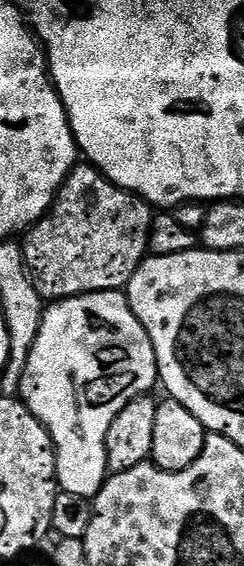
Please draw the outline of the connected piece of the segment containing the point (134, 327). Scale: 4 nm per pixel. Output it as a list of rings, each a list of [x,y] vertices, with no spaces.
[[[123,290],[118,291],[99,291],[98,293],[90,293],[89,295],[79,295],[73,299],[61,299],[59,301],[53,302],[51,306],[47,308],[44,312],[44,319],[40,323],[40,328],[38,329],[38,337],[34,341],[34,345],[30,349],[30,357],[26,361],[26,369],[22,373],[22,385],[20,386],[19,398],[23,400],[26,404],[28,411],[32,414],[38,422],[41,423],[43,427],[48,431],[49,435],[52,436],[52,446],[56,448],[56,482],[58,484],[60,491],[65,491],[66,493],[78,493],[82,497],[87,499],[92,499],[100,490],[104,487],[104,480],[108,478],[110,472],[108,469],[108,434],[110,429],[114,425],[114,421],[118,417],[118,413],[122,413],[122,409],[126,405],[130,405],[130,401],[134,401],[140,395],[149,394],[153,389],[152,386],[157,386],[158,383],[158,372],[156,370],[156,350],[154,345],[150,341],[150,337],[146,333],[146,329],[142,325],[142,321],[138,321],[138,317],[129,309],[128,307],[128,297]]]

